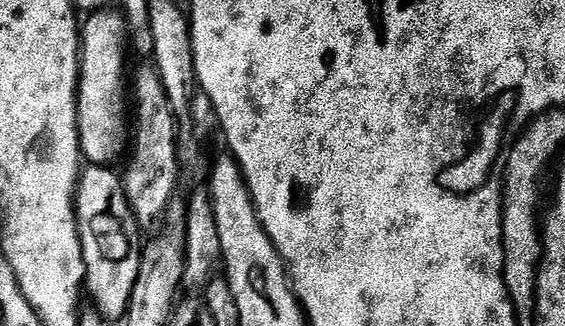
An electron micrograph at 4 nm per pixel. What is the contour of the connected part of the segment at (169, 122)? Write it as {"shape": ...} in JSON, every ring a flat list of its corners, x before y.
{"shape":[[141,65,136,79,130,82,130,102,136,105,134,125,130,130,130,153,123,163,122,187,128,206,137,223,155,223,163,215,165,207,173,199,178,167,176,164,176,121,166,100,166,88,162,88,160,74,155,65]]}

